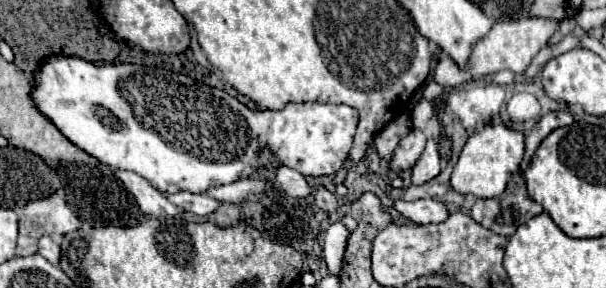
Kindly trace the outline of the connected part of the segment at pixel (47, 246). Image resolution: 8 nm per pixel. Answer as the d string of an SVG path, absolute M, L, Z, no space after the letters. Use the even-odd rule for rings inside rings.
M41 236L41 240L39 240L39 254L41 254L43 258L47 258L51 264L59 266L61 248L59 248L59 244L57 244L51 236Z

